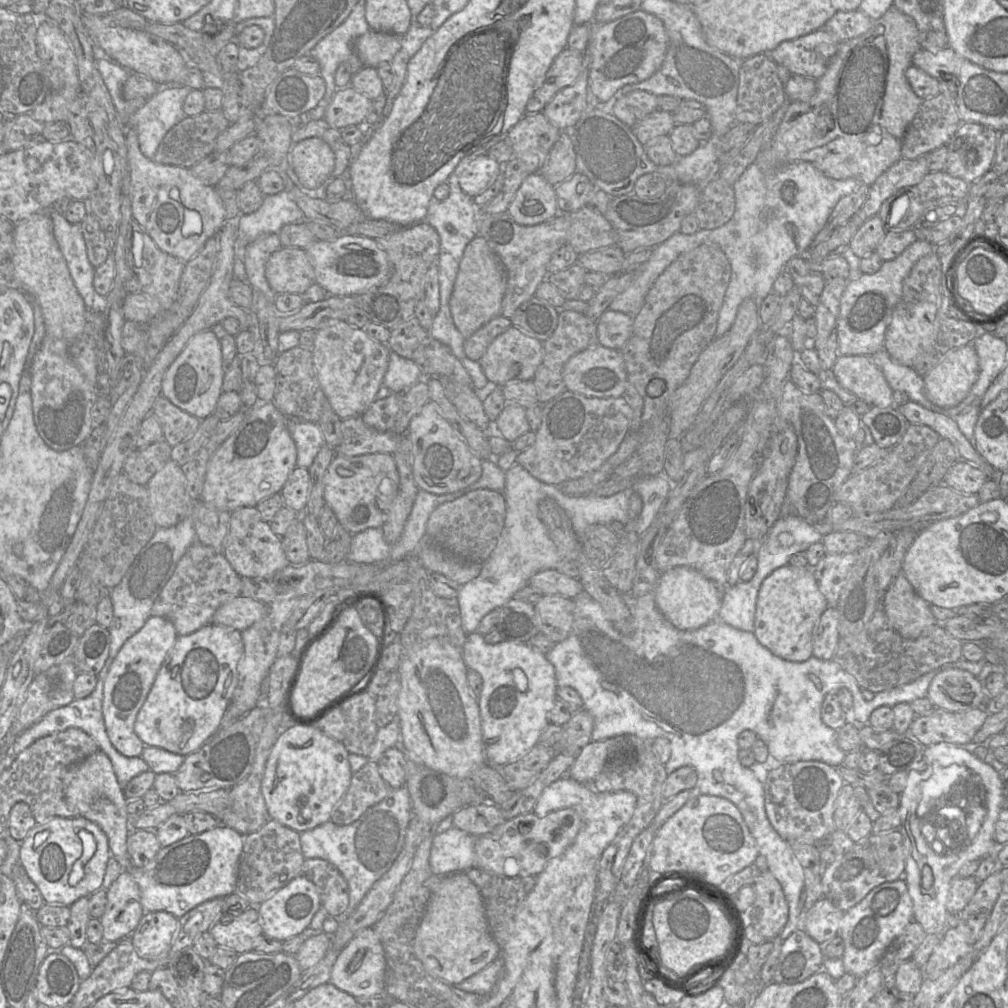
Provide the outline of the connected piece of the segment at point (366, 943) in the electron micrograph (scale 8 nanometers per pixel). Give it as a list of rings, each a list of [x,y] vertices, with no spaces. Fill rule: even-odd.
[[[372,927],[360,930],[340,951],[331,971],[330,983],[355,998],[386,995],[385,952]]]

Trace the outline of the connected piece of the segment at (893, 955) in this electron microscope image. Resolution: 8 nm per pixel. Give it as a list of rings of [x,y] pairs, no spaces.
[[[912,921],[905,930],[890,944],[879,960],[877,967],[884,978],[896,974],[904,961],[912,959],[912,955],[926,936],[921,925]]]

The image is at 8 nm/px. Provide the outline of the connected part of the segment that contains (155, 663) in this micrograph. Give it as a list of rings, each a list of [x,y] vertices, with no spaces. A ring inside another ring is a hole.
[[[151,616],[145,625],[124,643],[108,670],[102,702],[105,728],[112,745],[126,757],[141,756],[145,747],[134,731],[134,723],[177,637],[176,629],[169,620]]]

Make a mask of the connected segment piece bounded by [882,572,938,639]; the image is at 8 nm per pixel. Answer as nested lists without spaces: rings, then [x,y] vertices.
[[[902,572],[898,573],[888,589],[883,593],[882,603],[883,611],[891,626],[905,639],[916,639],[924,629],[938,623],[931,612],[931,604],[917,594]]]

